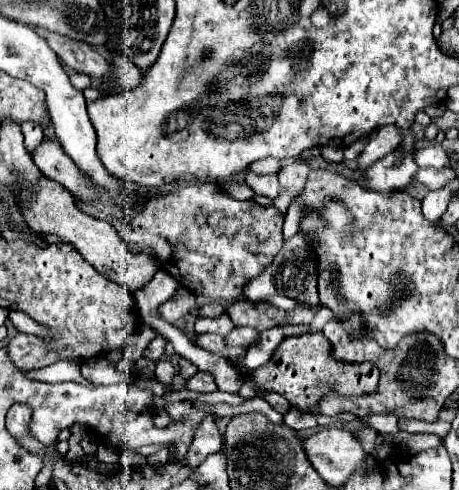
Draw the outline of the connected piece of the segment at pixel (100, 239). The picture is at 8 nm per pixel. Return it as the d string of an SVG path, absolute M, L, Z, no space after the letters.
M41 178L35 198L29 204L25 204L25 208L21 208L21 214L31 230L35 230L39 234L43 234L43 232L57 234L65 244L71 244L99 274L103 274L111 282L121 284L125 290L133 292L133 290L143 288L147 282L151 282L151 278L155 274L155 262L159 262L159 260L155 258L155 254L151 254L151 250L133 254L109 222L91 218L91 216L83 214L81 210L77 210L73 196L61 184L57 184L53 180Z

